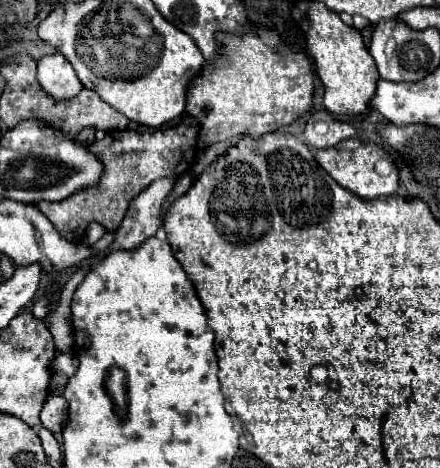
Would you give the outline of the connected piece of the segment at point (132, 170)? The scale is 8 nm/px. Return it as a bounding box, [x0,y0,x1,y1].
[36,116,198,242]

